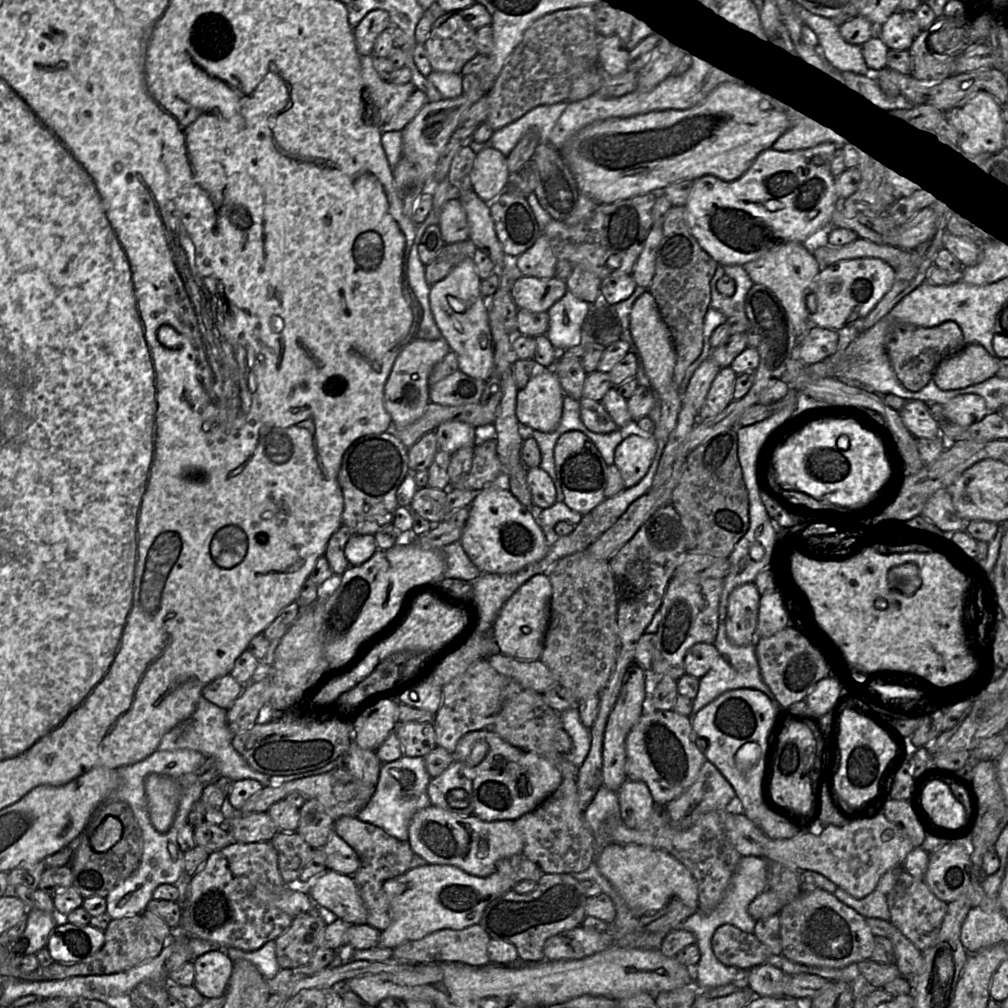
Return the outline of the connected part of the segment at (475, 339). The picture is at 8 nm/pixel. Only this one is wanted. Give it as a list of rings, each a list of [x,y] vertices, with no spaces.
[[[467,258],[457,265],[445,278],[430,286],[429,305],[436,326],[450,349],[457,355],[458,368],[473,378],[487,381],[493,375],[493,342],[489,325],[489,300],[480,290],[481,278],[477,273],[473,258]]]

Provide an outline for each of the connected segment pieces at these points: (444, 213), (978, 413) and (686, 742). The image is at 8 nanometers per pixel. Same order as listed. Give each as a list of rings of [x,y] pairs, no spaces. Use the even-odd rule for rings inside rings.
[[[458,198],[451,199],[442,206],[438,226],[445,244],[469,240],[467,214]]]
[[[963,394],[943,405],[943,414],[959,426],[970,426],[983,420],[990,411],[983,397],[977,394]]]
[[[647,709],[626,738],[626,755],[627,778],[645,783],[657,806],[683,794],[706,761],[695,743],[691,719],[673,710]]]

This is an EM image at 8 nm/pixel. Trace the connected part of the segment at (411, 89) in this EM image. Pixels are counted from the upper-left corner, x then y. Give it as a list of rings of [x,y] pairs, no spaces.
[[[360,56],[361,77],[364,84],[363,99],[366,102],[365,115],[372,125],[376,126],[382,133],[386,131],[401,131],[428,103],[428,98],[413,83],[393,84],[384,81],[373,65],[374,56]]]

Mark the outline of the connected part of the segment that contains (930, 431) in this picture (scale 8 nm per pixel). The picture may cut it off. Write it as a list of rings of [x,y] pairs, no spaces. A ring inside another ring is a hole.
[[[906,401],[899,415],[906,429],[916,439],[934,439],[941,436],[940,426],[925,402]]]

